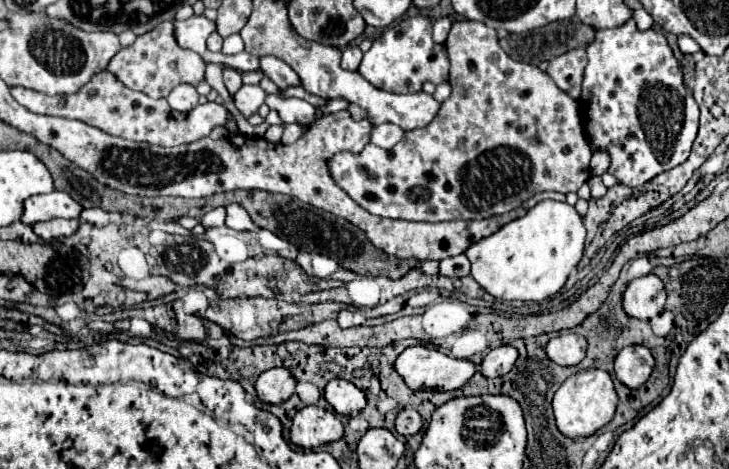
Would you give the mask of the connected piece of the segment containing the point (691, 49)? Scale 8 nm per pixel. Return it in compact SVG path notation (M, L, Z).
M679 35L679 49L683 51L683 53L697 53L701 47L697 45L697 41L693 39L693 37L689 37L689 35Z

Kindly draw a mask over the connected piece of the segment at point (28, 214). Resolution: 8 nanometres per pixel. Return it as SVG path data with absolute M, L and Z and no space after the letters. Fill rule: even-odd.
M53 191L47 195L29 197L23 205L21 221L25 225L35 225L39 221L49 221L55 217L73 219L73 217L79 217L81 211L83 211L83 207L75 199L71 199L69 193Z

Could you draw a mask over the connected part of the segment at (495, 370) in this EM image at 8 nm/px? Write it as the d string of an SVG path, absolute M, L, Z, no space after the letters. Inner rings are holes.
M501 345L489 351L481 361L481 373L485 377L501 377L507 375L517 361L517 349L511 345Z

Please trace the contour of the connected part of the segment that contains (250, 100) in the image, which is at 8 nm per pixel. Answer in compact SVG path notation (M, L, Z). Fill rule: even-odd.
M243 85L235 95L233 95L235 107L245 115L253 115L257 113L257 109L263 105L265 101L265 91L259 85Z

